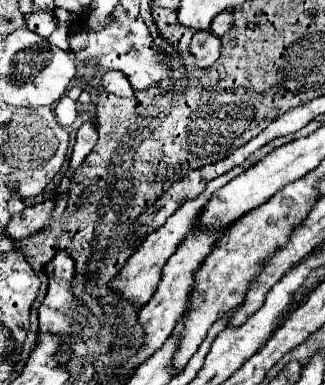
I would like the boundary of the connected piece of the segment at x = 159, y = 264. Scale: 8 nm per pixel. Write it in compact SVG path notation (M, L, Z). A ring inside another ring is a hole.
M288 134L288 136L284 136L284 138L272 140L268 146L256 150L256 152L252 154L252 158L248 158L248 162L244 162L242 166L232 168L228 174L224 174L224 178L214 178L214 180L204 188L204 192L202 192L200 196L196 196L194 200L184 202L184 204L166 220L166 224L160 226L160 230L156 230L156 232L152 232L152 234L148 234L148 236L144 238L144 242L142 242L142 244L138 246L138 250L128 258L126 266L120 270L120 276L118 276L116 280L112 280L112 290L120 292L120 294L122 294L124 298L128 298L132 304L144 306L144 304L152 298L152 294L156 292L156 286L158 286L158 282L160 282L160 270L164 268L164 262L168 262L168 258L176 252L176 246L186 238L186 234L190 234L190 232L194 232L194 230L198 228L200 214L204 212L204 206L210 202L212 194L214 194L218 188L222 188L226 182L230 182L232 178L236 178L236 176L240 176L242 172L246 172L252 164L256 164L258 160L262 160L266 154L270 154L272 150L276 150L276 148L280 148L280 146L292 142L292 140L294 140L292 134Z

